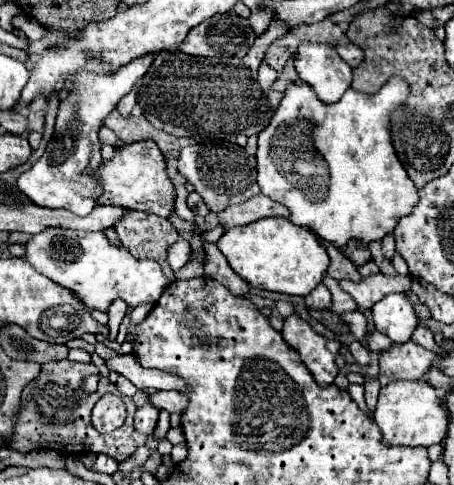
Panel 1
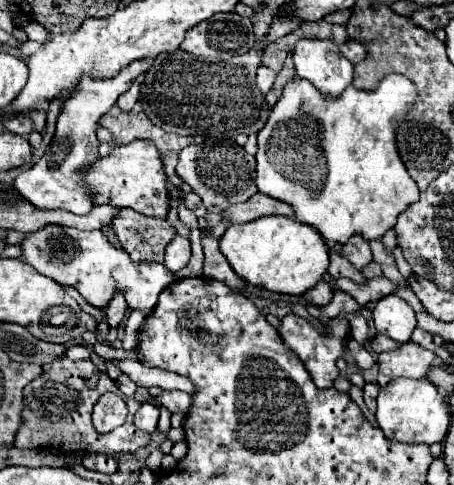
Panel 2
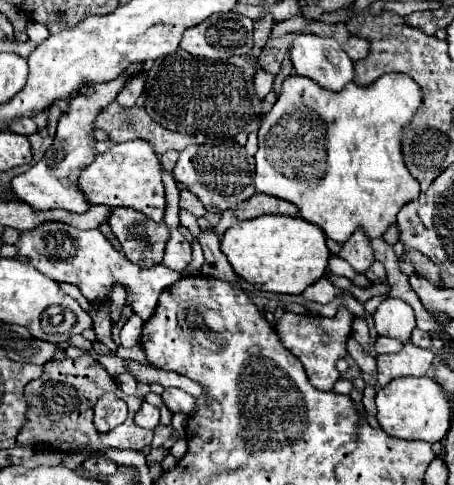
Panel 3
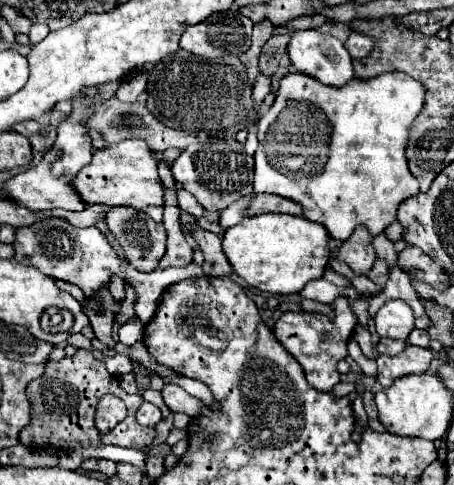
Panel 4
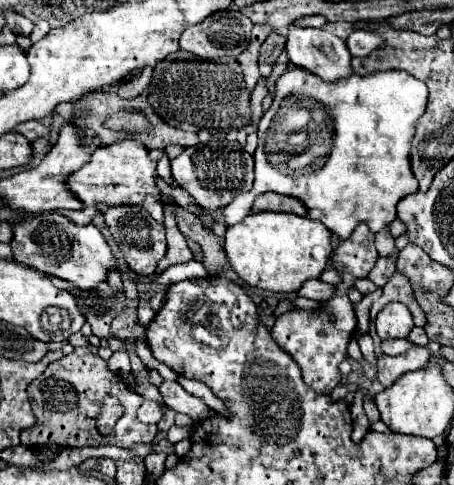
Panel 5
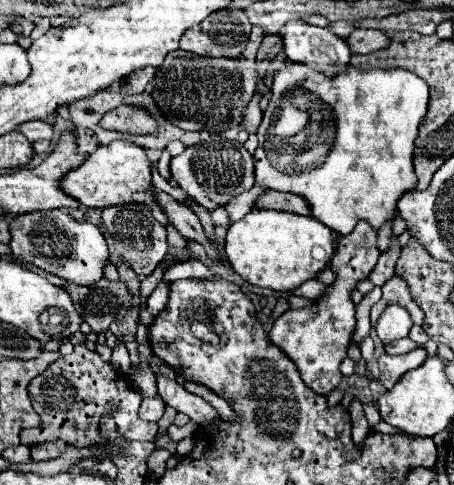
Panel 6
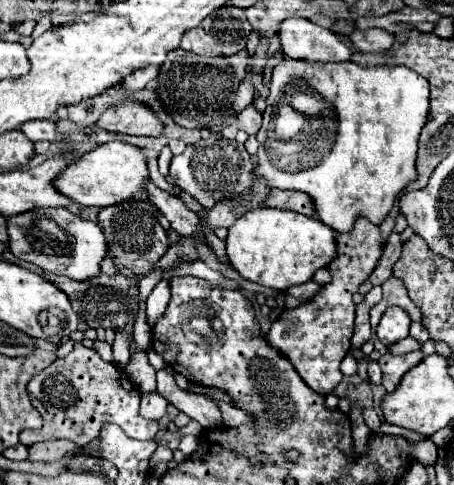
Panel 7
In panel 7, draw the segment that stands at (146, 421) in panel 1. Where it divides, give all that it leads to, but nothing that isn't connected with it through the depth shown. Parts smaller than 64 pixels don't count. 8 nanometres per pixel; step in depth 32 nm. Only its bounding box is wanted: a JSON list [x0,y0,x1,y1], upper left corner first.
[140,392,168,420]

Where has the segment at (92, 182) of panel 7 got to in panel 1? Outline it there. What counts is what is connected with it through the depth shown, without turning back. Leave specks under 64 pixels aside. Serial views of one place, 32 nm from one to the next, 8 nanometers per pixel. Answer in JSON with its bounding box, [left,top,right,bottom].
[98,140,176,218]

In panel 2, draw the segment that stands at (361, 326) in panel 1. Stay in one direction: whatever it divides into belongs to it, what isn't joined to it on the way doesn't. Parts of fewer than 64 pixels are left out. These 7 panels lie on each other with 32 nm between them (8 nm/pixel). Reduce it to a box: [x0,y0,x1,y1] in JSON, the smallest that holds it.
[346,314,368,344]

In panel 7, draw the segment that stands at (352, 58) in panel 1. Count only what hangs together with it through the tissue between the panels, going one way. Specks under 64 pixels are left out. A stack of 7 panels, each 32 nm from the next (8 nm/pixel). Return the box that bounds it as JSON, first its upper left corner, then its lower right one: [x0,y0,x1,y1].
[348,28,394,52]

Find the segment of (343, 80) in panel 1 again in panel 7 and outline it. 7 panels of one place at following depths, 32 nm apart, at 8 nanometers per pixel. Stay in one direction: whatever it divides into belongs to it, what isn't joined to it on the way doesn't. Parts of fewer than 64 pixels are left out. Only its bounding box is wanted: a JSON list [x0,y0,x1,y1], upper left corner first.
[280,18,352,64]

